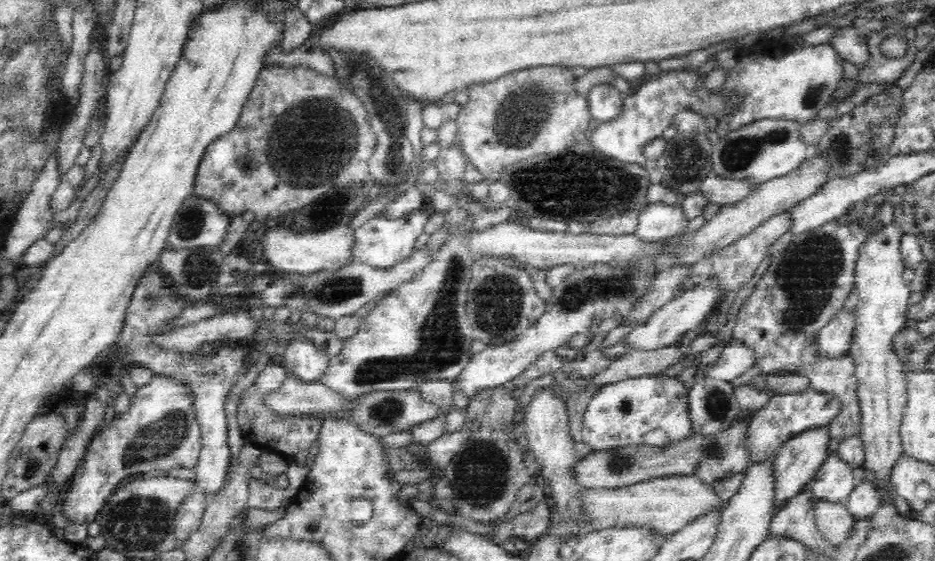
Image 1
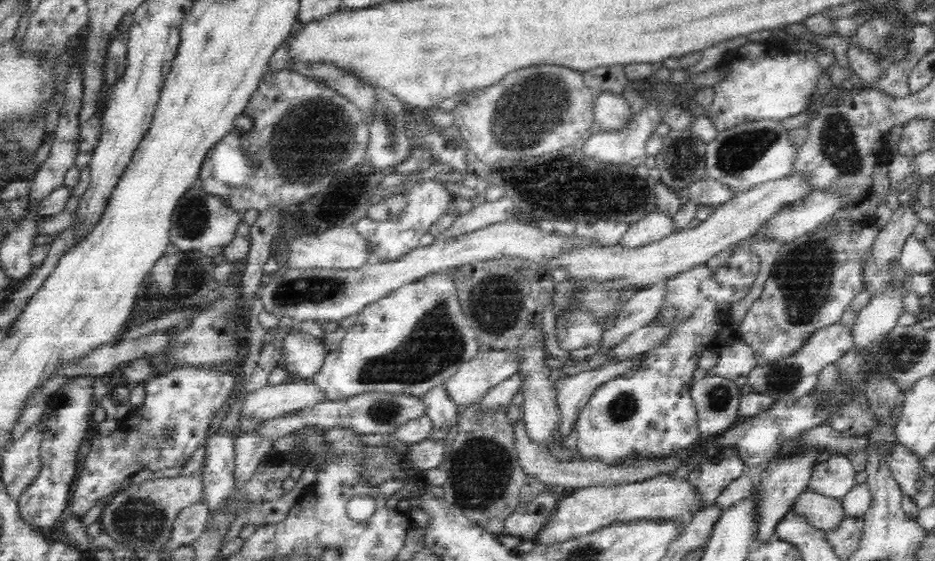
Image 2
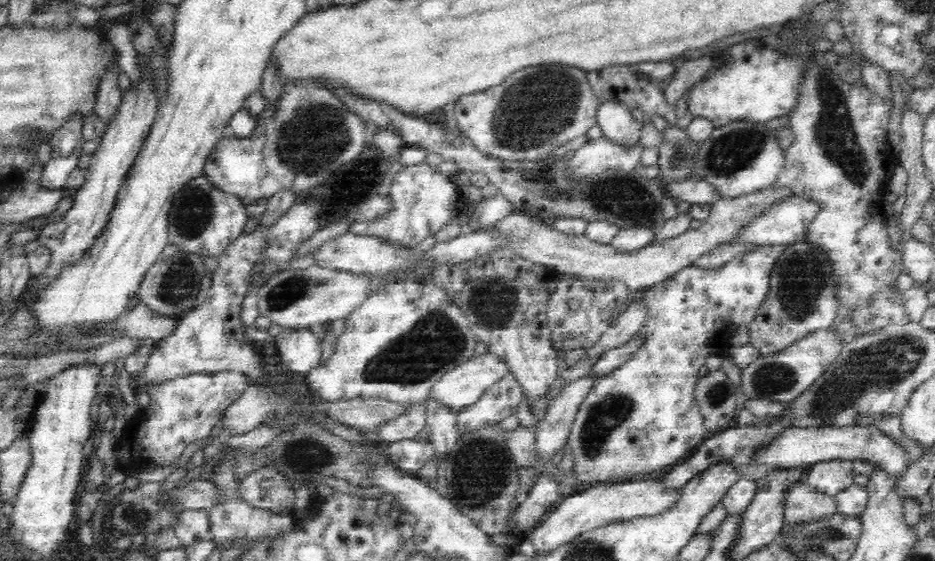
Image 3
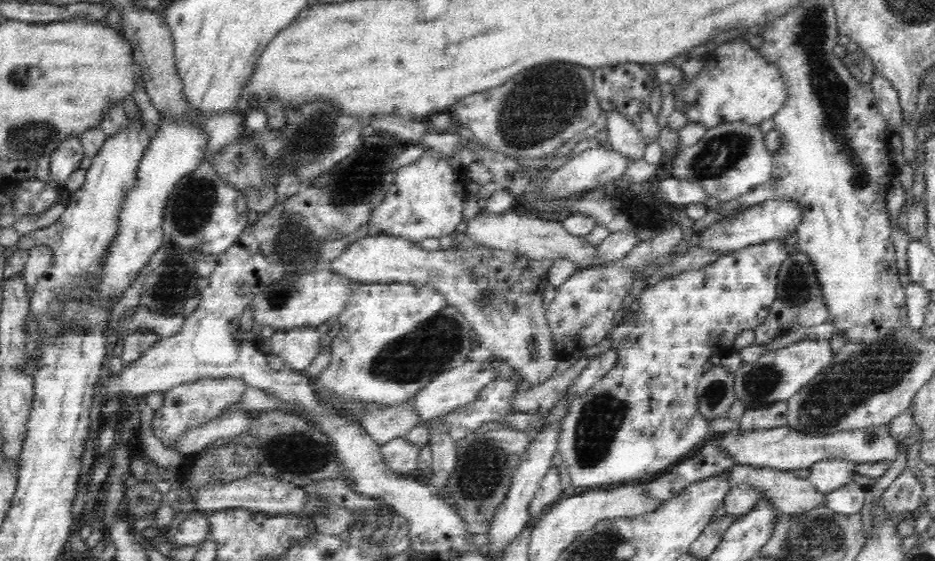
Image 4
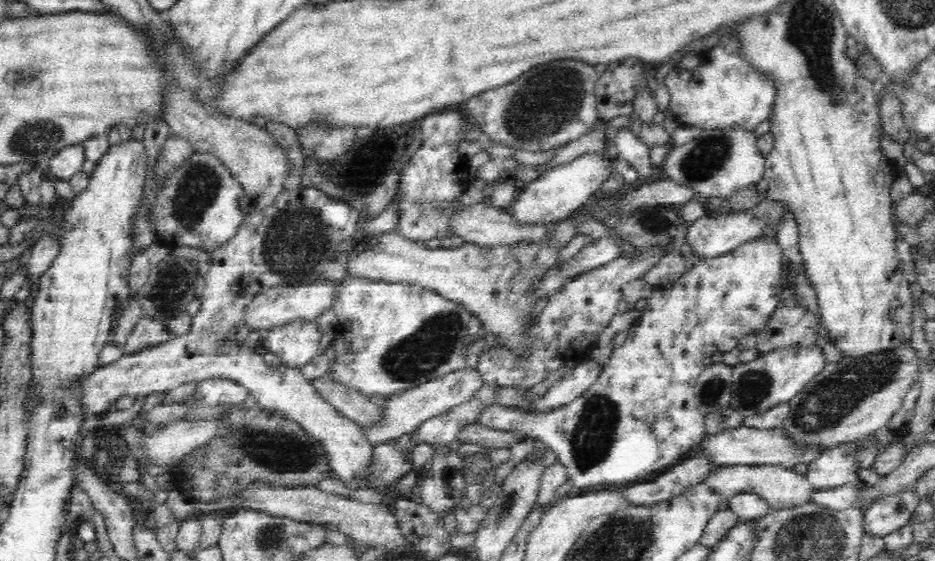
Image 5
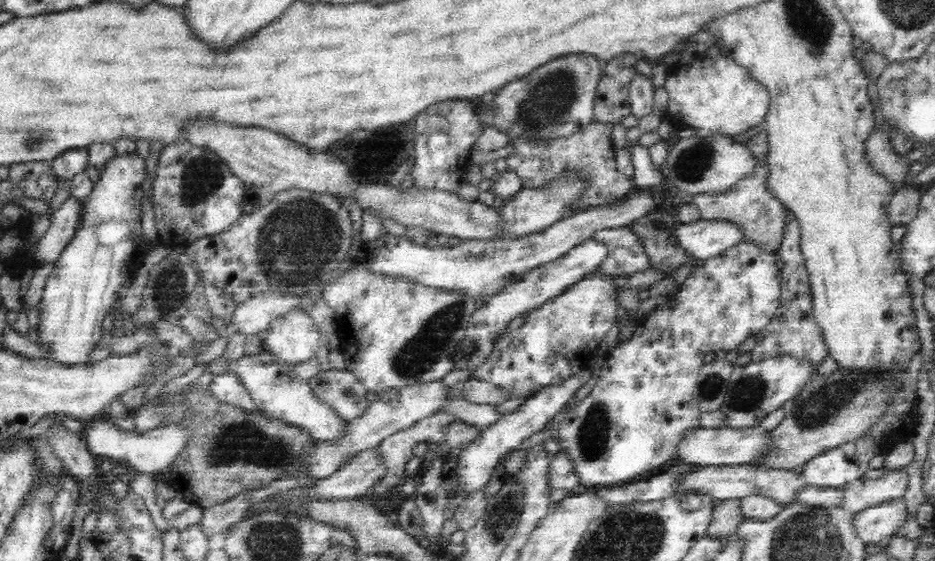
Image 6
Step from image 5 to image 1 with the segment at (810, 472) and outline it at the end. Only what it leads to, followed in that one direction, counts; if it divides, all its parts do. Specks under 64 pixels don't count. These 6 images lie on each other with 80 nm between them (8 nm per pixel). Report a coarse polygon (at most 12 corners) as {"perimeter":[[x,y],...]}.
{"perimeter":[[829,454],[812,476],[820,501],[840,503],[855,487],[853,466]]}

